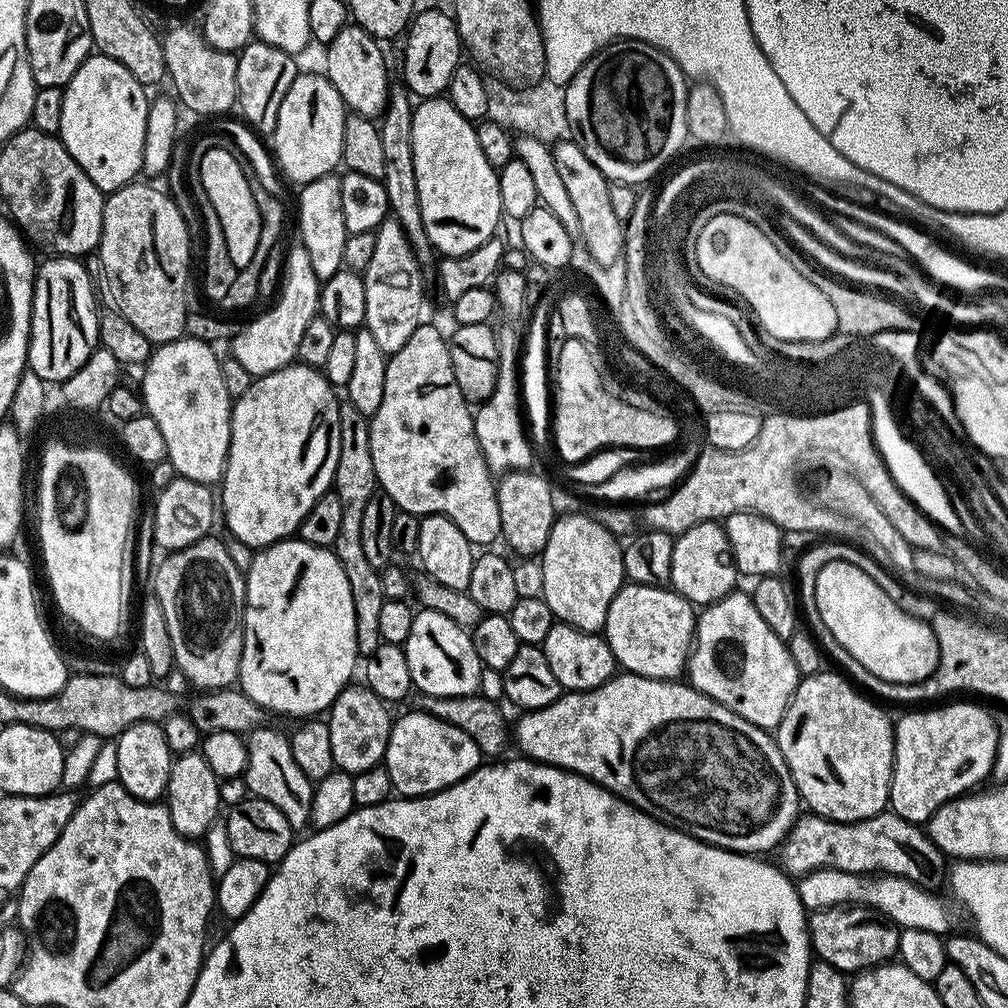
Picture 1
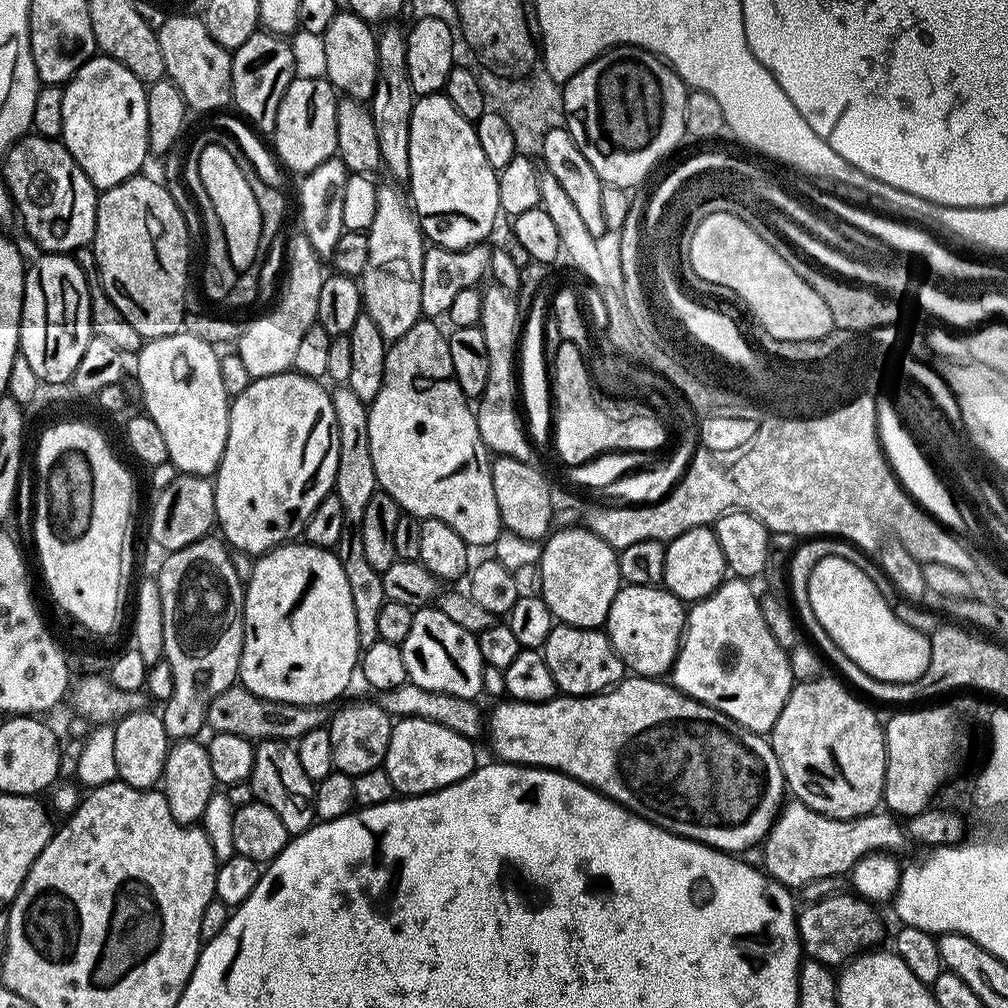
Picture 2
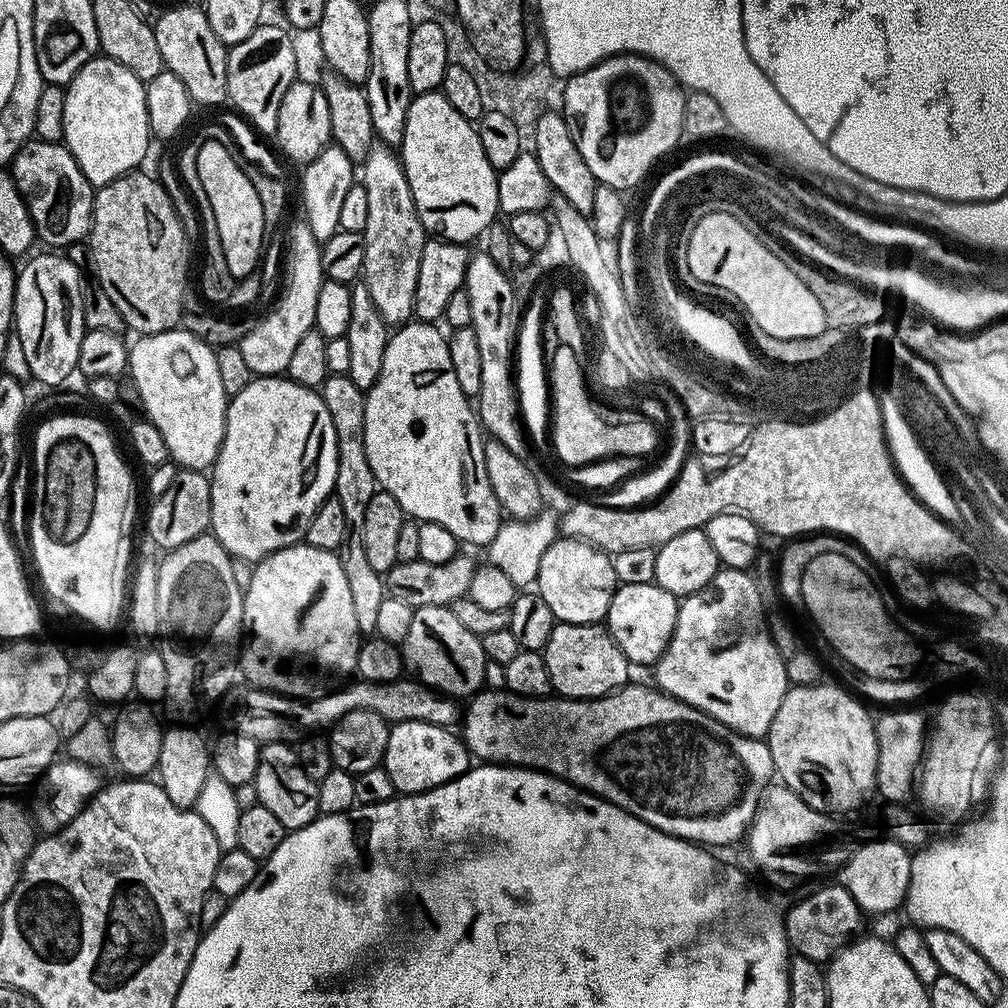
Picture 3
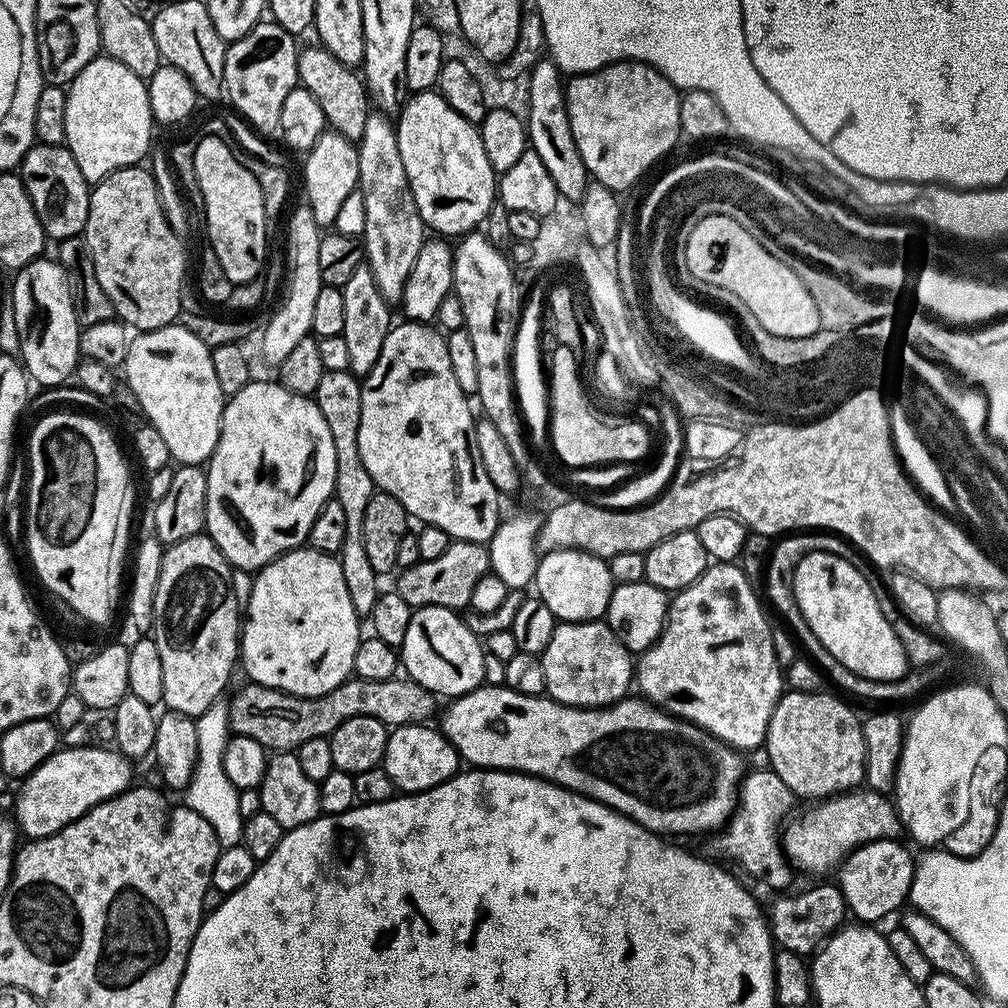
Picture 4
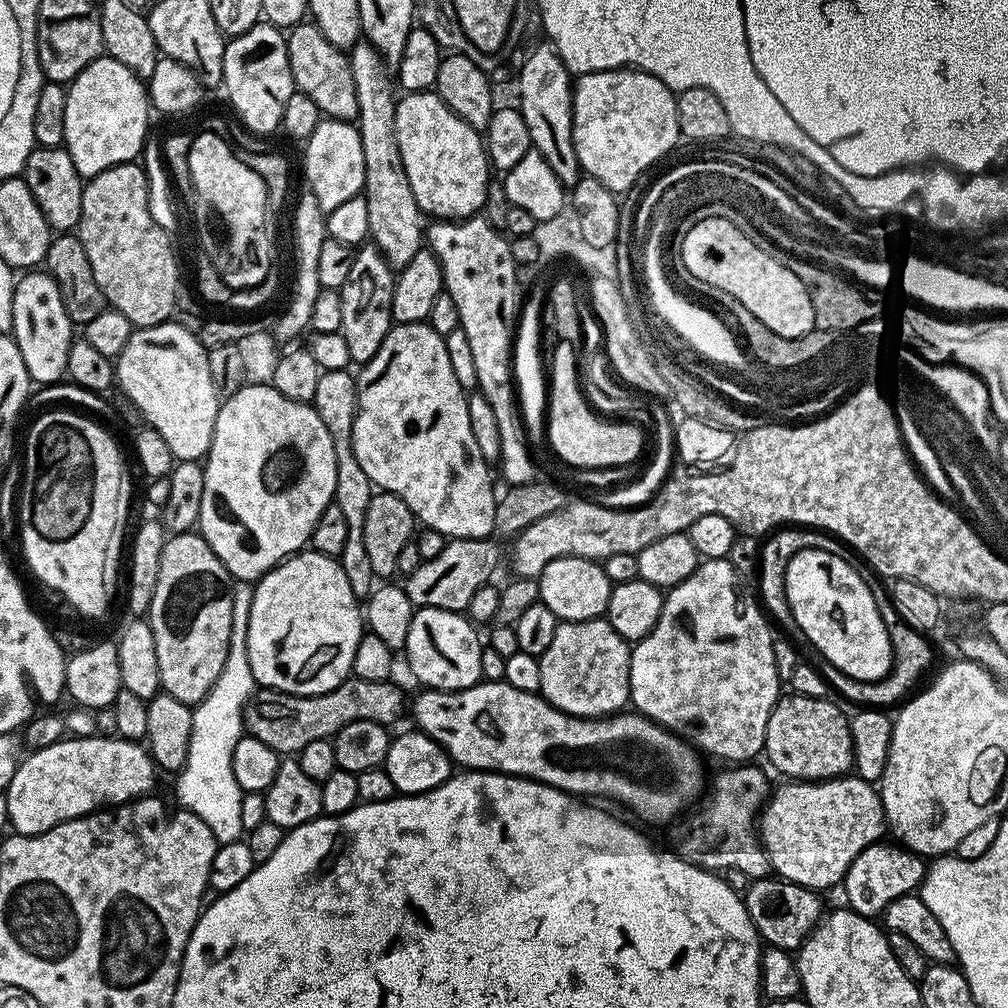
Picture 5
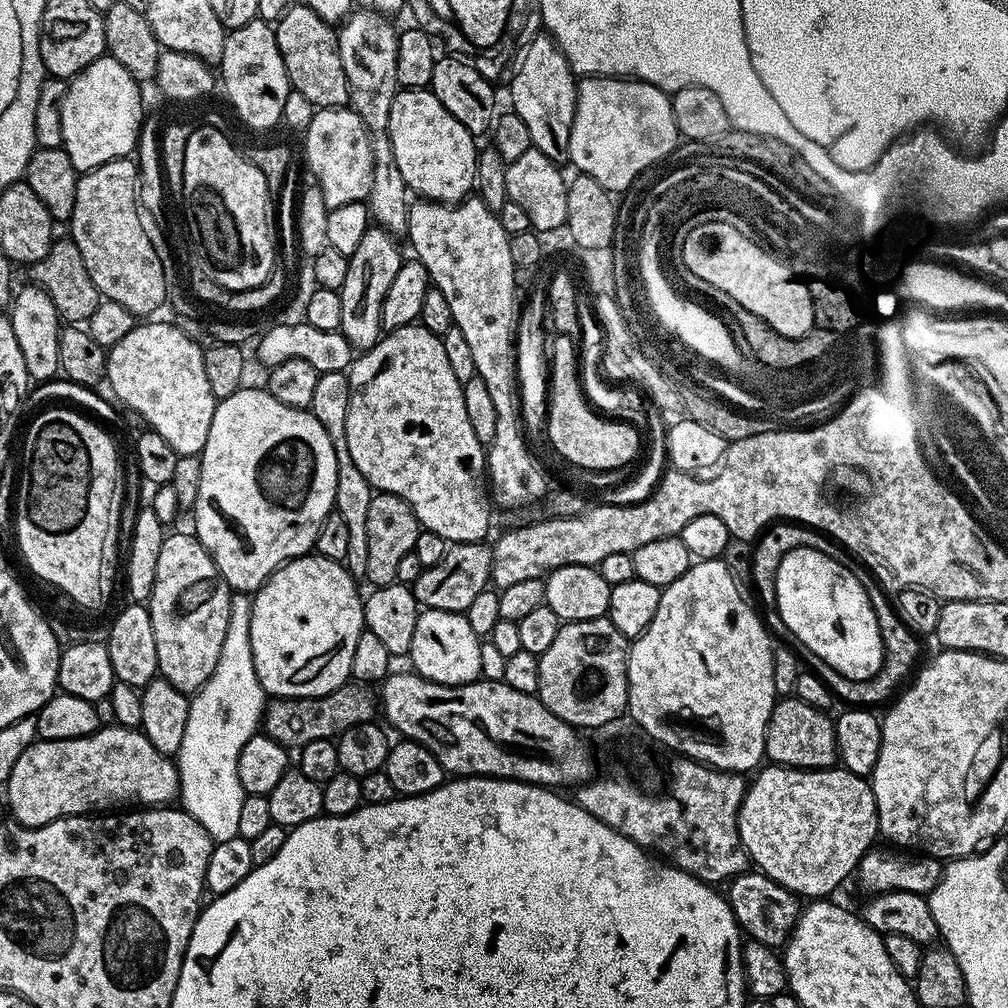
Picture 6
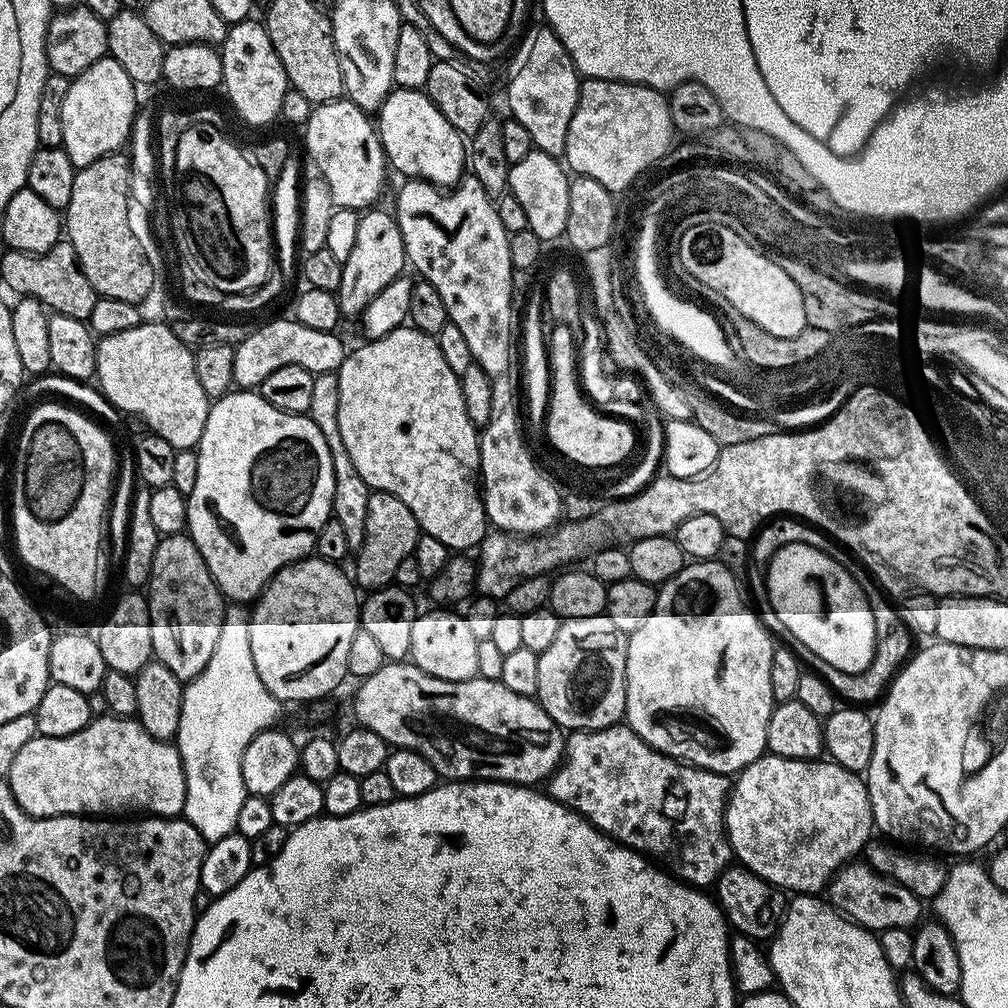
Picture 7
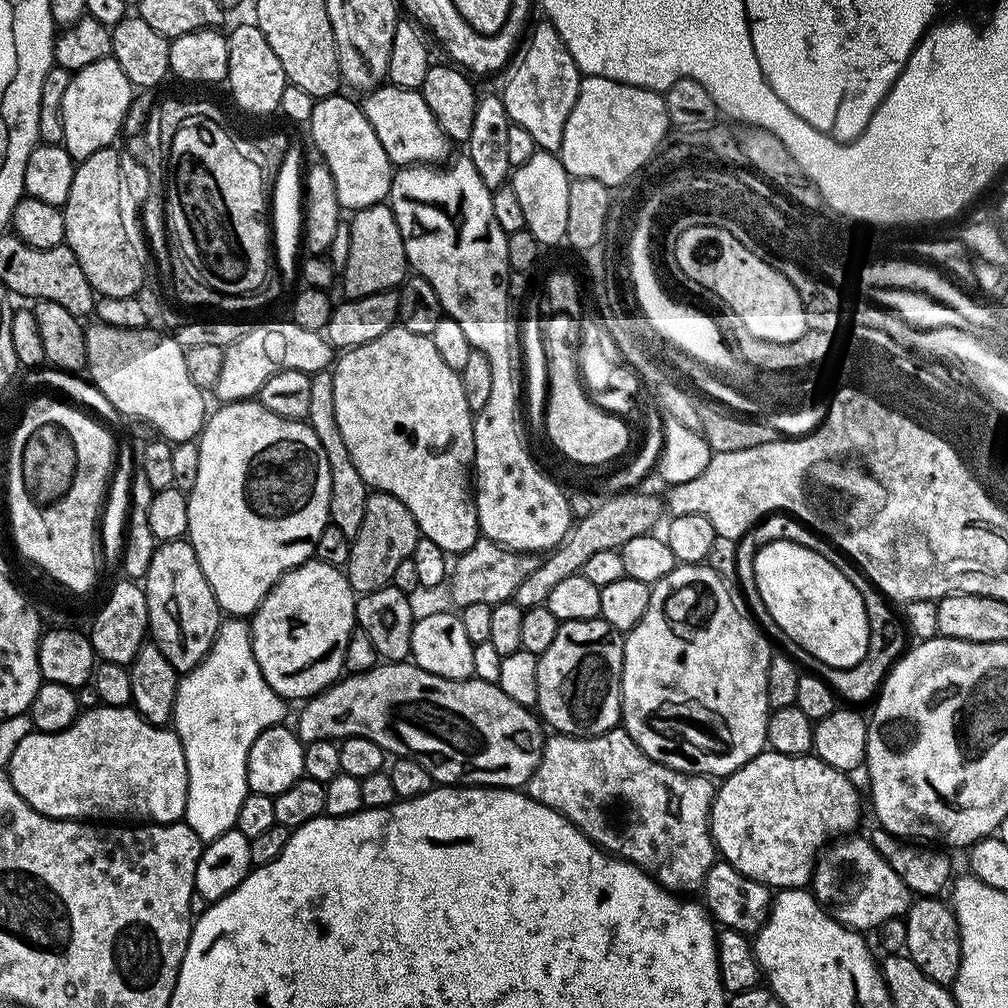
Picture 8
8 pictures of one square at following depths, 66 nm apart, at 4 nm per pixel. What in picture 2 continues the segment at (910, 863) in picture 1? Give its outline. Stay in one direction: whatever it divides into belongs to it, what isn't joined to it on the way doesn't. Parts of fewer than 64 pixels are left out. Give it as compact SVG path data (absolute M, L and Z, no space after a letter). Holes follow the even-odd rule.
M788 802L762 841L763 871L789 890L803 890L815 880L836 880L847 877L861 858L872 852L896 854L906 841L906 832L895 815L877 810L849 820L823 816L810 806Z

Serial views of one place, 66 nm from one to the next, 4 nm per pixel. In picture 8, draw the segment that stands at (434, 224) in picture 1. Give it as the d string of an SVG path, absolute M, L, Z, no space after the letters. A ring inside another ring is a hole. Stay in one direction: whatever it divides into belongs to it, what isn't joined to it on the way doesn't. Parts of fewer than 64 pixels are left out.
M391 86L373 88L363 97L362 107L370 126L374 126L374 134L378 134L378 142L382 142L382 150L386 150L393 165L436 166L449 159L448 151L454 148L453 141L448 139L442 126L438 126L438 118L430 114L430 106L426 106L424 95L419 90Z

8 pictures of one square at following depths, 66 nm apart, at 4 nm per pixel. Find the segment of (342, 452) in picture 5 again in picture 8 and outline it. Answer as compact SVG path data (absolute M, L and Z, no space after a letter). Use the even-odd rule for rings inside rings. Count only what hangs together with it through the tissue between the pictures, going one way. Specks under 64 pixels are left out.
M331 371L311 373L310 410L306 422L318 434L318 442L322 442L322 450L326 450L326 462L330 466L330 510L328 519L338 526L342 534L353 537L362 530L362 517L366 514L366 502L370 495L368 483L358 474L358 466L354 466L354 458L350 458L350 450L346 450L346 441L342 438L342 430L338 430L338 418L334 414L334 382Z

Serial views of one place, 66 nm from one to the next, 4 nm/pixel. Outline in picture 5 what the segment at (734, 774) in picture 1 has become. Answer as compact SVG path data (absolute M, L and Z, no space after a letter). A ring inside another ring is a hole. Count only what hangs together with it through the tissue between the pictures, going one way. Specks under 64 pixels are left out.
M481 682L475 684L474 686L470 686L469 688L463 688L462 690L458 690L457 692L442 692L439 690L424 690L421 691L421 696L417 698L416 705L411 705L410 708L410 716L412 712L412 716L416 719L415 727L428 735L434 742L438 742L438 746L442 746L444 751L448 753L448 757L452 759L453 765L459 766L464 770L479 770L481 772L503 772L509 776L523 776L526 780L538 780L541 784L548 784L551 788L560 788L566 793L575 794L580 798L592 798L588 796L609 796L612 800L617 800L620 804L625 804L626 807L629 808L632 812L637 812L638 815L641 816L644 820L649 820L652 824L664 824L667 825L669 822L675 821L677 817L681 814L687 813L689 809L693 807L701 799L702 796L702 788L700 792L700 759L702 759L701 753L697 751L693 745L689 744L687 740L679 737L674 732L669 732L667 728L663 728L662 725L656 724L653 720L649 720L648 717L642 716L639 714L631 714L632 716L624 716L628 714L617 714L615 716L605 716L603 718L585 718L582 716L571 716L570 714L566 714L562 710L558 710L553 706L553 704L549 704L547 700L544 699L543 696L535 693L535 692L527 692L526 690L514 690L514 686L510 686L509 684L503 682Z

